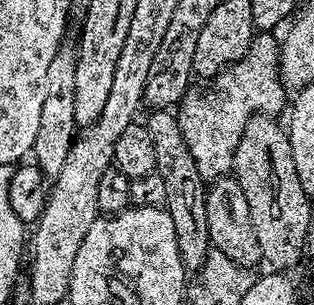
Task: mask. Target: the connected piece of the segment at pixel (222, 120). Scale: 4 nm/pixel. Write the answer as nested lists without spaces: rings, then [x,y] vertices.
[[[257,32],[252,39],[248,53],[238,59],[233,65],[221,71],[211,82],[212,85],[205,93],[189,91],[180,100],[176,122],[180,124],[182,139],[186,139],[186,147],[194,157],[201,177],[211,183],[218,177],[232,173],[232,160],[238,151],[238,143],[242,139],[242,131],[246,131],[246,123],[257,115],[276,115],[284,105],[286,86],[280,76],[280,46],[277,38],[271,32]]]

